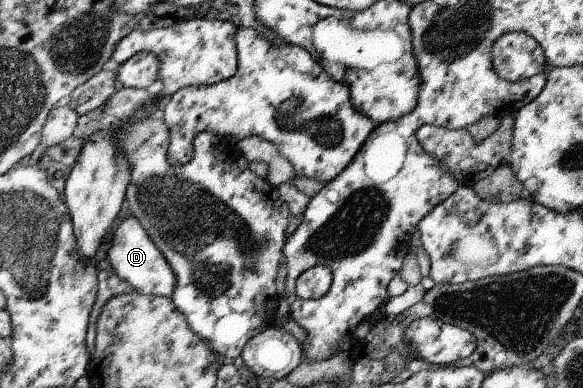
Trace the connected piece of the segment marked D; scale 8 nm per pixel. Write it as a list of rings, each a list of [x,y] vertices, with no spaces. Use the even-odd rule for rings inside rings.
[[[126,214],[119,227],[113,231],[113,241],[106,251],[106,257],[111,267],[115,269],[115,274],[125,283],[129,283],[135,292],[172,298],[178,277],[175,276],[174,269],[170,267],[161,249],[154,244],[142,223],[133,215]]]

